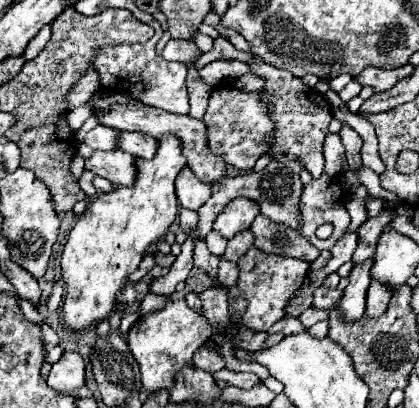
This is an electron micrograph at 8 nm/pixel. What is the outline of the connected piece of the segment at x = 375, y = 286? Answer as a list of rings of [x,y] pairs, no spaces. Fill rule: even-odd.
[[[372,280],[370,288],[368,288],[368,302],[366,302],[368,316],[380,316],[380,314],[384,314],[390,298],[392,298],[392,290],[388,288],[388,284],[384,286],[384,282]]]

